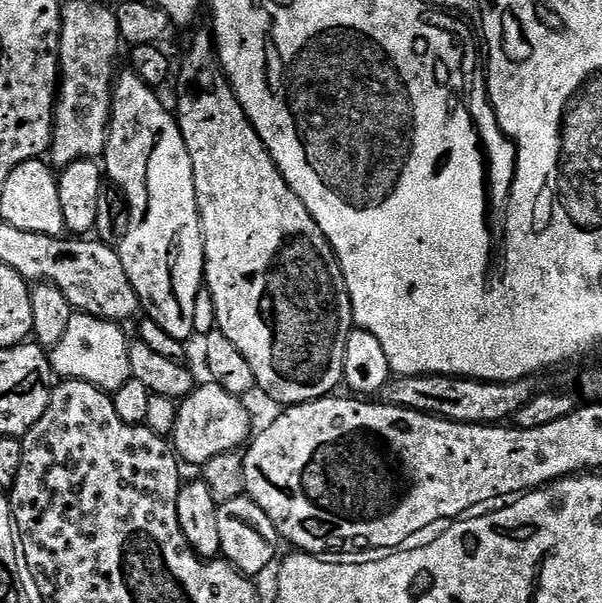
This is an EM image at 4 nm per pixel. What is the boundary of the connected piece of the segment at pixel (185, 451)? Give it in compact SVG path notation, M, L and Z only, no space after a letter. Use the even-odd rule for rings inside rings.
M212 380L206 386L198 385L192 394L180 399L177 419L171 435L171 445L182 463L190 462L204 468L215 456L240 451L254 433L253 418L238 395L219 388Z

